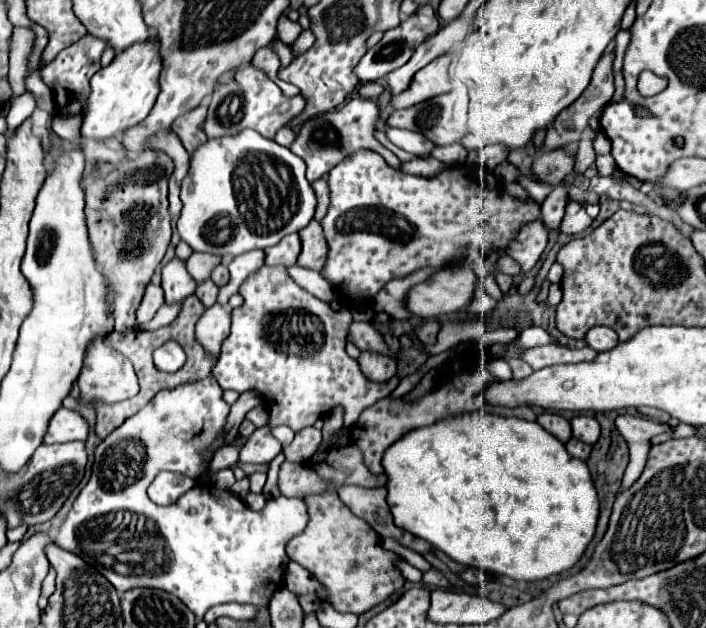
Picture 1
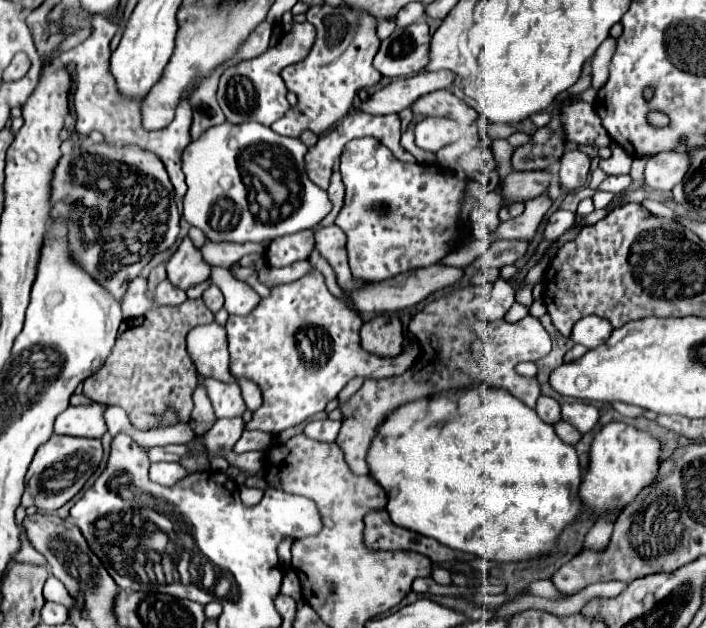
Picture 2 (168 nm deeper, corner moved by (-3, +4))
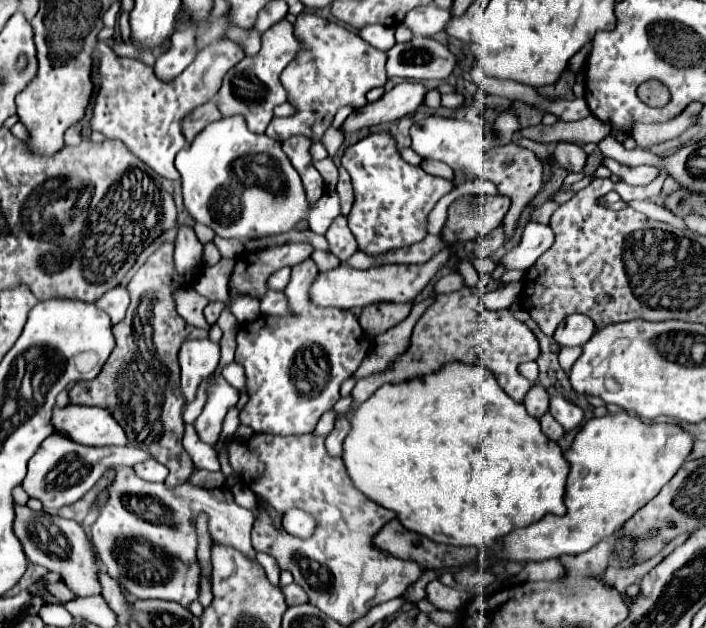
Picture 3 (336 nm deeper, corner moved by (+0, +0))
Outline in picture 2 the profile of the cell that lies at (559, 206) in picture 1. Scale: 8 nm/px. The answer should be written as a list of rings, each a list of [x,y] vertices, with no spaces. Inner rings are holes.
[[[577,149],[567,151],[561,157],[561,169],[559,169],[561,189],[565,193],[571,193],[577,187],[583,187],[587,181],[587,175],[589,175],[589,165],[591,165],[591,159],[585,153],[581,153]]]

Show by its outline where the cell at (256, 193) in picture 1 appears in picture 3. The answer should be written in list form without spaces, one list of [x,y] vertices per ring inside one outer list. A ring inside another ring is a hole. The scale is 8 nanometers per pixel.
[[[222,117],[208,125],[188,147],[176,155],[176,169],[182,175],[184,207],[198,221],[216,231],[220,237],[248,239],[256,235],[278,235],[292,231],[298,221],[306,219],[310,229],[318,235],[326,235],[332,219],[340,213],[340,199],[336,190],[324,193],[324,197],[310,207],[300,175],[284,155],[280,143],[268,135],[256,135],[246,127],[244,117]]]

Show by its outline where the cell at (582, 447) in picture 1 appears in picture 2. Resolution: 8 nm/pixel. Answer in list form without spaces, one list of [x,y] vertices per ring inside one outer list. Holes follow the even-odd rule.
[[[559,421],[559,423],[555,425],[555,433],[557,433],[559,439],[565,441],[567,445],[577,445],[577,443],[581,441],[581,433],[579,433],[573,425],[569,425],[569,423],[565,423],[565,421]]]

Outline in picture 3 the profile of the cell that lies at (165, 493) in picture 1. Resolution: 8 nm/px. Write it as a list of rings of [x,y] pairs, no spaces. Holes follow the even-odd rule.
[[[146,459],[146,461],[142,461],[142,463],[136,463],[132,469],[134,469],[134,473],[136,473],[140,479],[144,479],[144,481],[164,483],[166,477],[168,477],[168,469],[166,469],[162,463],[158,463],[156,459]]]

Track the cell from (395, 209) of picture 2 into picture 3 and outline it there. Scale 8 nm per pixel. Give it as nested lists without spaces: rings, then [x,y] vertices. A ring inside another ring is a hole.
[[[372,133],[362,141],[350,145],[342,157],[354,185],[354,207],[348,215],[348,225],[358,241],[358,249],[370,255],[386,253],[390,249],[406,247],[422,241],[426,231],[426,217],[440,197],[452,191],[452,183],[428,175],[422,167],[414,167],[400,157],[398,143],[388,133]]]

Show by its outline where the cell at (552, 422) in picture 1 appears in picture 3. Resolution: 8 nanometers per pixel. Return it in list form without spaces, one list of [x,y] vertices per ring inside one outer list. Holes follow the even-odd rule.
[[[534,383],[530,387],[530,391],[526,393],[524,397],[524,407],[526,411],[532,415],[532,417],[542,417],[546,411],[548,411],[548,403],[550,403],[550,397],[546,393],[546,389],[540,385],[540,383]]]

